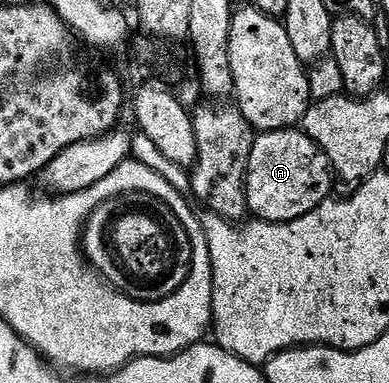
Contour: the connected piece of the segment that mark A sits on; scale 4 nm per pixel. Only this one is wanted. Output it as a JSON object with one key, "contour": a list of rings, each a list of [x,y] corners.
{"contour":[[[294,127],[291,129],[270,129],[268,131],[261,131],[254,136],[253,146],[251,147],[251,155],[247,163],[245,171],[245,198],[249,204],[248,212],[252,214],[256,220],[259,221],[274,221],[275,223],[283,223],[284,221],[294,221],[303,215],[307,215],[311,211],[315,211],[315,207],[322,205],[330,196],[329,188],[335,185],[335,174],[329,167],[329,160],[327,155],[323,155],[323,151],[317,146],[309,136],[306,135],[300,128]]]}

